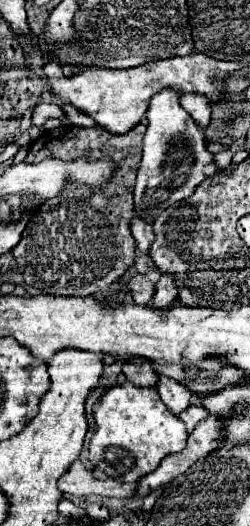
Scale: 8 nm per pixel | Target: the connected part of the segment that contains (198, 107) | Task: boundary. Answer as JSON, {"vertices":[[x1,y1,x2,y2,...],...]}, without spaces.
{"vertices":[[184,93,180,97,180,105,200,127,208,127,208,123,211,121,212,105,208,103,208,99,204,95,196,95,196,99,194,99,192,93]]}

